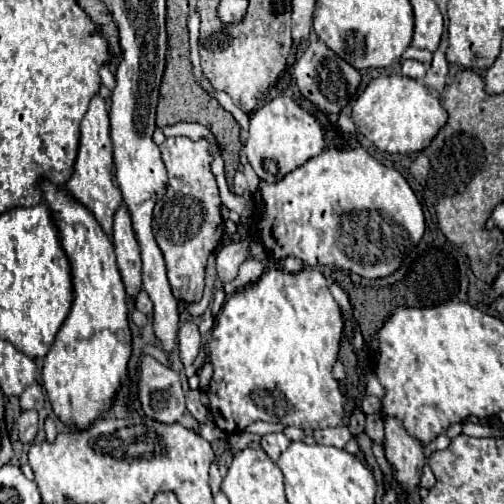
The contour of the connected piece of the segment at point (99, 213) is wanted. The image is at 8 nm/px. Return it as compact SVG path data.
M95 96L91 100L89 110L81 122L79 154L77 154L73 176L65 184L65 190L69 192L69 196L81 202L95 216L103 232L111 238L113 216L121 206L121 192L113 186L113 148L111 148L111 136L109 136L109 116L107 116L107 104L101 96Z

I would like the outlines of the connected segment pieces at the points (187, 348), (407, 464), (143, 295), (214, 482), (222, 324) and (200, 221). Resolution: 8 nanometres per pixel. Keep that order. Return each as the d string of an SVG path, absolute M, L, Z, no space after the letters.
M185 322L179 328L179 355L185 366L191 366L201 348L201 334L197 330L197 324Z
M397 418L385 420L385 456L397 472L397 482L411 492L419 486L423 466L427 462L423 454L423 444L411 436Z
M141 290L141 292L139 292L137 302L135 302L135 308L137 308L137 310L141 310L145 316L151 316L151 312L153 312L153 302L149 300L149 296L147 296L147 292L145 292L145 290Z
M213 462L209 470L209 484L211 492L216 495L220 492L221 483L223 481L222 472L219 469L217 462Z
M315 268L311 270L301 270L297 274L285 274L283 270L267 270L261 274L261 278L249 286L245 286L243 290L235 292L233 296L229 296L221 308L221 312L215 316L215 326L211 332L211 340L209 340L209 360L213 364L213 378L209 382L209 410L213 414L215 424L225 430L225 432L233 432L233 430L245 430L251 422L263 420L263 422L281 422L285 426L293 426L299 424L301 420L305 422L305 426L309 426L311 430L317 428L327 428L327 426L343 426L345 424L345 402L347 398L343 396L343 392L339 390L339 382L333 378L333 366L339 354L339 342L341 342L341 334L343 334L343 314L339 304L333 300L327 280L323 278L323 274Z
M171 136L159 146L163 164L169 174L167 192L153 210L153 234L165 256L167 276L177 300L187 304L199 302L205 286L207 258L215 252L221 242L225 224L221 218L221 198L211 172L213 156L209 152L209 140L199 138L197 142L187 136Z

